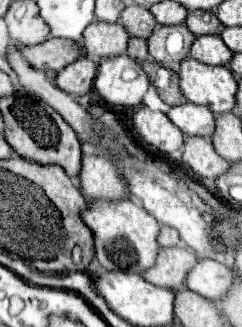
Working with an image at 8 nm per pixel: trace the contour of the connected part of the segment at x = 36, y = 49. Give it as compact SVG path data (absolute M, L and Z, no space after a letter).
M50 38L38 46L22 46L22 54L36 70L56 70L58 72L66 68L70 62L78 60L80 48L74 40Z

